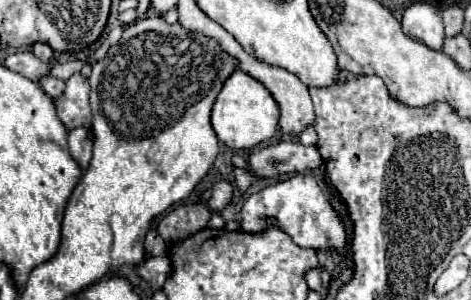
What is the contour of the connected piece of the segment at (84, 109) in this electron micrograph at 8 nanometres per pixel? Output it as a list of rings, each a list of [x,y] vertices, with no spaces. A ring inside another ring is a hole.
[[[75,74],[67,80],[65,92],[55,100],[57,116],[63,120],[67,130],[77,126],[91,126],[91,108],[89,108],[89,82]]]

